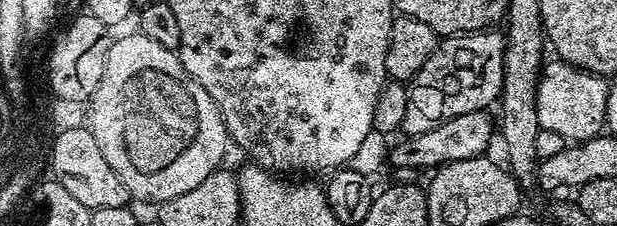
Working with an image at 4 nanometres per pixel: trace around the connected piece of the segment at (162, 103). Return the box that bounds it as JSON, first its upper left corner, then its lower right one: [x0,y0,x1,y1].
[88,33,228,205]

